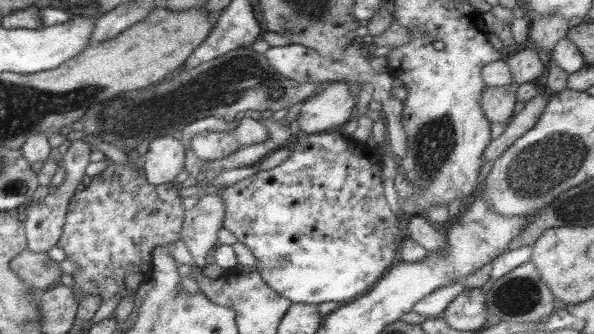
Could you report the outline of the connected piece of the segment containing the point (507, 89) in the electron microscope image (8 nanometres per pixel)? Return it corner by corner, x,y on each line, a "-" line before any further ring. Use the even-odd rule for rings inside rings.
512,83
507,86
483,86
481,91
480,105
485,118
490,122
507,124
512,117
515,108
516,91
518,84

